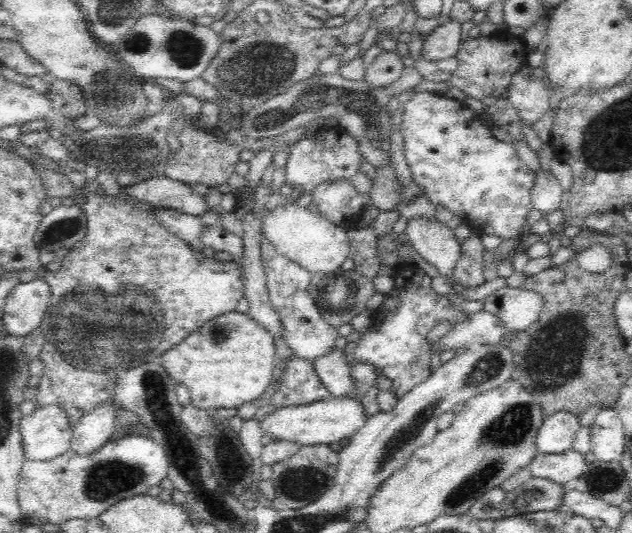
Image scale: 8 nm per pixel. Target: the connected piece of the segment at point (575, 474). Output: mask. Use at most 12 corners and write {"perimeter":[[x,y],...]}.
{"perimeter":[[538,454],[534,478],[567,484],[583,476],[582,454]]}

